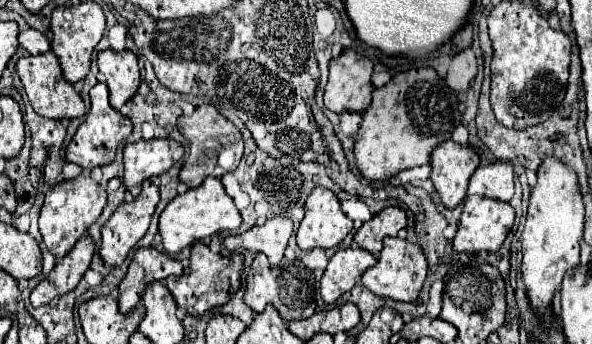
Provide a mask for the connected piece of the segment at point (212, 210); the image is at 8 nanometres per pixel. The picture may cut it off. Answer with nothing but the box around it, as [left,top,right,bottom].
[159,175,241,253]

